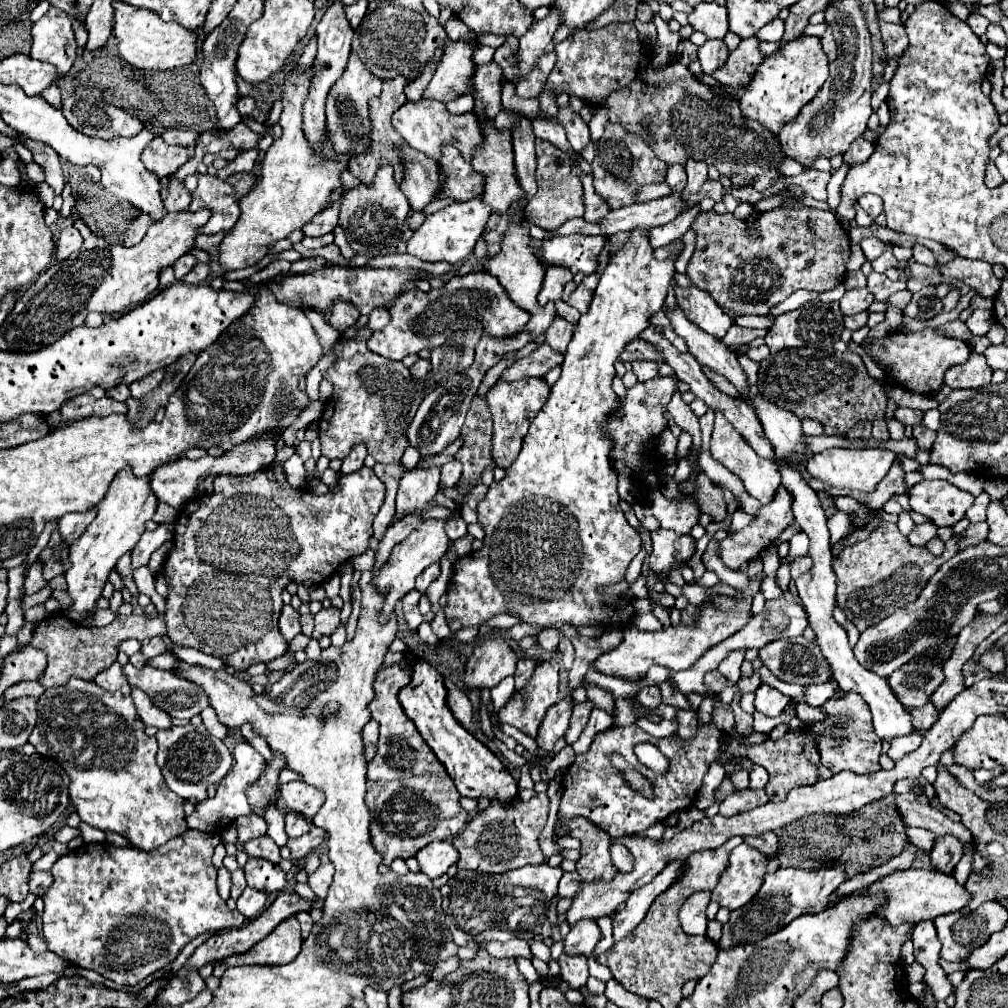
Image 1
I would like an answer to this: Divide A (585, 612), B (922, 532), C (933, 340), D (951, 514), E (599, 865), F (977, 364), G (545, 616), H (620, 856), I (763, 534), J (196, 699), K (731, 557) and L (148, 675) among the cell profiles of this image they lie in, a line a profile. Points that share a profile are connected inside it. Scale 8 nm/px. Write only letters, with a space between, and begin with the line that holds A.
A G
B
C
D
E
F
H
I K
J L

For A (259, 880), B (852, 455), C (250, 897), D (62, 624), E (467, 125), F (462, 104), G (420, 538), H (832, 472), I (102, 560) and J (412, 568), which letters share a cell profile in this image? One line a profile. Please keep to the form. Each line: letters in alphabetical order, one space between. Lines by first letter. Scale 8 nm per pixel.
A
B H
C
D
E
F
G J
I

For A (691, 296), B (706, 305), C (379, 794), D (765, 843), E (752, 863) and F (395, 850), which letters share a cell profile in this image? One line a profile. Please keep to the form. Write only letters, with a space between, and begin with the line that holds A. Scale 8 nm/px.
A B
C F
D
E

